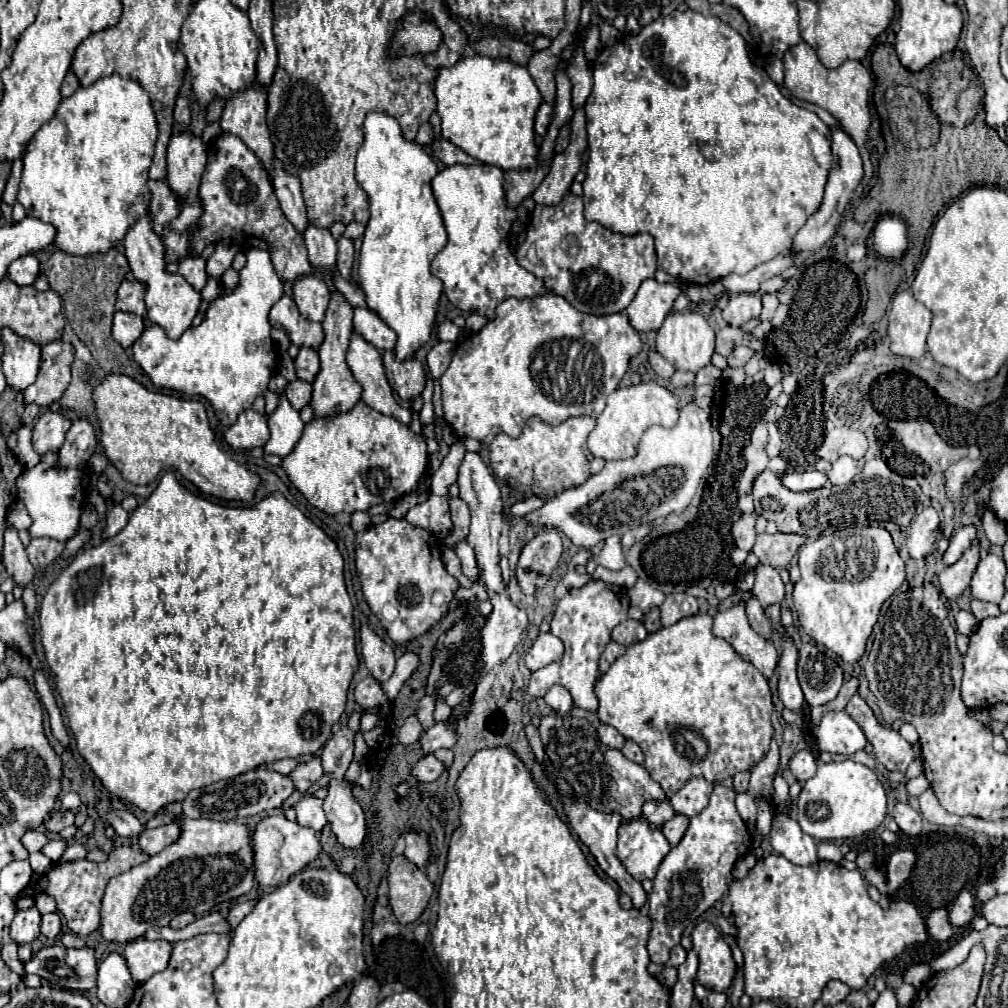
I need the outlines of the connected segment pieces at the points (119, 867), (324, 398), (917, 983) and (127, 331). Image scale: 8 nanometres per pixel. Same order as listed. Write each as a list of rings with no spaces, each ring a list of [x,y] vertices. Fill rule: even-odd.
[[[118,846],[110,852],[106,862],[90,862],[90,860],[76,860],[76,862],[54,862],[50,870],[38,880],[40,892],[48,894],[56,900],[58,912],[64,916],[66,926],[70,932],[86,938],[90,932],[100,928],[100,904],[104,896],[104,888],[110,882],[110,878],[146,862],[150,856],[144,854],[138,848],[132,846]]]
[[[334,292],[326,310],[326,318],[322,322],[324,326],[324,342],[318,350],[320,354],[320,372],[316,374],[314,382],[312,382],[312,406],[314,406],[314,414],[316,416],[336,416],[340,412],[348,412],[352,410],[352,406],[356,406],[356,402],[360,402],[362,398],[362,390],[360,384],[356,382],[356,378],[352,376],[352,372],[348,370],[348,364],[344,362],[344,352],[346,346],[350,342],[350,334],[352,334],[352,312],[354,308],[344,300],[344,296],[340,292]]]
[[[916,964],[916,966],[912,966],[912,968],[906,970],[906,974],[904,974],[904,982],[912,984],[916,990],[920,990],[922,984],[928,982],[930,974],[932,974],[932,966],[930,966],[930,964]]]
[[[116,312],[114,314],[114,324],[112,324],[112,336],[120,346],[128,348],[132,346],[140,334],[144,332],[144,318],[132,312]]]

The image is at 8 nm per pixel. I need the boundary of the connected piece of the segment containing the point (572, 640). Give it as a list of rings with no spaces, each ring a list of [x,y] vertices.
[[[588,580],[582,588],[568,590],[566,596],[558,600],[550,622],[550,632],[564,642],[564,656],[558,662],[548,664],[538,672],[532,672],[528,692],[540,698],[550,686],[560,684],[572,694],[576,708],[596,712],[598,698],[594,694],[594,684],[598,680],[598,658],[604,646],[610,642],[612,628],[628,618],[628,606],[630,598],[626,590],[622,586],[612,586],[602,580]]]

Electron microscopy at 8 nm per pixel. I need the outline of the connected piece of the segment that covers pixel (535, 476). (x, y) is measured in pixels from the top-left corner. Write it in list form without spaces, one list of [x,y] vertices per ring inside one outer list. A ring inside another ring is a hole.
[[[532,416],[518,438],[510,438],[506,434],[494,438],[490,444],[490,466],[494,474],[506,480],[514,492],[520,492],[524,496],[560,494],[566,488],[572,488],[572,484],[582,484],[588,480],[590,458],[586,440],[594,426],[596,420],[590,416],[568,418],[558,426],[546,424],[540,418]]]

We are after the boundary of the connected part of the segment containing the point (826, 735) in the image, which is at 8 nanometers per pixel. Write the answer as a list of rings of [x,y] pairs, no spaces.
[[[844,710],[824,714],[818,728],[814,729],[814,736],[818,748],[830,754],[852,756],[854,752],[864,750],[864,746],[868,744],[860,724]]]

